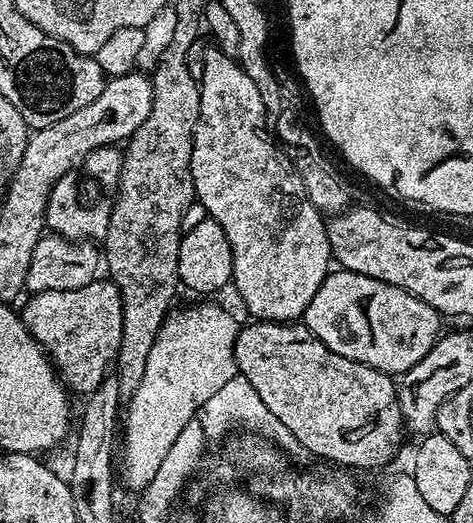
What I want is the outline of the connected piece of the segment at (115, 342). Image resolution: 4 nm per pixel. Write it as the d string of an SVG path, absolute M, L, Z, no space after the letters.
M97 279L74 291L42 291L27 299L22 308L24 326L48 354L59 380L73 394L93 393L109 376L122 343L122 299L116 284Z

